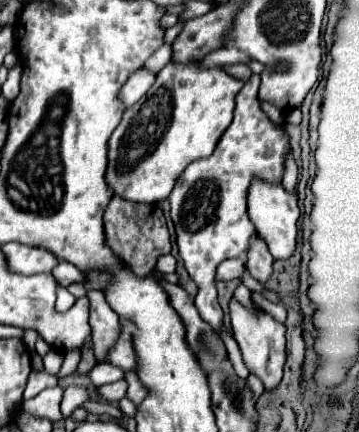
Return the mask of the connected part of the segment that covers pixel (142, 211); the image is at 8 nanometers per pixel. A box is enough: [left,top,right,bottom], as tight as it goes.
[102,197,170,277]

